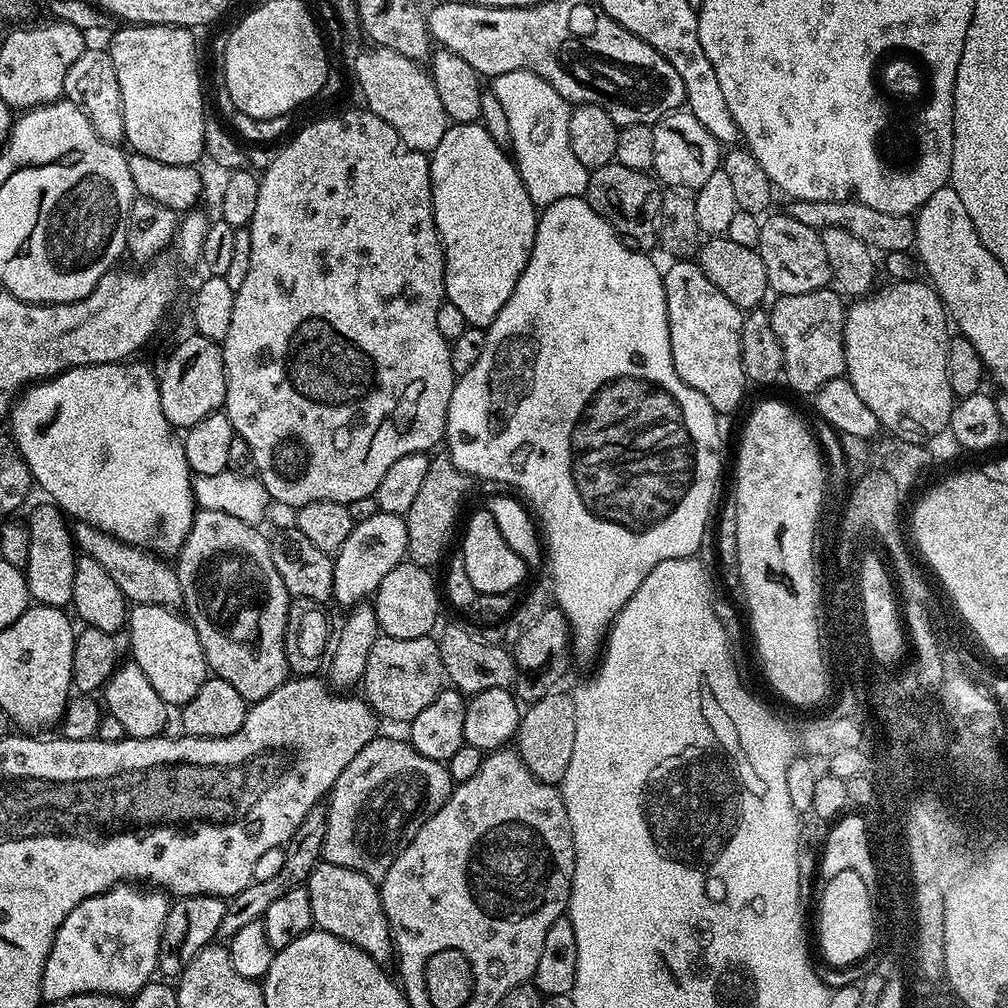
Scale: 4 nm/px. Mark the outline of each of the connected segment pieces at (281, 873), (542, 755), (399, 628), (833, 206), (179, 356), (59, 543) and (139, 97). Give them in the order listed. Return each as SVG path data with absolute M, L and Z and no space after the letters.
M320 806L314 807L306 814L302 826L298 826L298 830L294 830L294 834L284 845L286 862L282 862L282 870L278 870L278 874L274 874L274 878L266 878L266 882L255 882L246 890L227 897L226 915L222 917L222 926L218 926L217 937L224 942L232 940L234 934L238 934L238 930L242 930L242 926L248 926L250 922L263 918L270 902L274 902L274 898L282 898L282 894L286 894L286 890L301 887L307 881L314 866L321 863L325 834L325 809Z
M553 690L540 700L533 700L527 707L523 709L520 717L520 729L515 734L515 739L520 740L518 745L519 751L522 753L524 762L528 769L533 772L538 779L547 784L559 785L566 774L566 766L570 766L570 754L574 750L574 702L571 695L566 691Z
M401 562L382 578L374 593L374 607L379 631L394 638L422 638L435 629L441 619L442 592L438 580L427 568L411 562Z
M798 200L786 208L787 215L793 216L802 226L814 229L845 228L864 244L871 246L877 253L907 252L916 243L916 221L912 216L898 214L882 214L882 210L874 210L874 206L866 206L857 200Z
M189 334L168 356L164 369L159 369L162 414L172 423L173 429L187 430L202 418L221 411L226 398L226 370L224 349L217 341Z
M51 502L43 503L26 516L30 550L28 563L24 565L22 571L28 583L29 597L35 603L67 609L72 603L78 549L72 538L72 528L64 513Z
M173 24L120 26L106 45L122 90L124 140L132 152L141 152L146 158L158 158L158 162L190 165L195 165L196 159L205 155L204 92L200 89L200 64L196 61L196 40L192 36L195 36L193 29Z

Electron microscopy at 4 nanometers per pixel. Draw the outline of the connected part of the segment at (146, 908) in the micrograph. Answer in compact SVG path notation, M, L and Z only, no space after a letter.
M128 882L116 885L109 892L79 900L56 931L52 949L42 970L41 997L45 1001L65 1000L87 992L101 992L107 996L131 998L141 992L155 977L152 975L158 972L158 942L169 903L169 897L163 891L145 890Z

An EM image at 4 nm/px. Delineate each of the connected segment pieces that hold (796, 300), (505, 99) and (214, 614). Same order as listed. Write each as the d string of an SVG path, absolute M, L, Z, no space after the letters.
M831 287L819 288L816 292L806 294L790 294L789 296L776 296L776 305L770 308L774 334L778 334L778 342L782 346L784 359L783 383L788 383L796 392L815 394L819 388L826 386L834 378L844 376L844 317L846 304L839 291Z
M531 70L526 72L511 72L510 74L497 76L491 81L490 90L496 95L498 102L502 102L502 110L506 110L506 122L510 122L510 136L512 138L510 146L514 155L514 163L520 170L520 177L526 186L526 194L530 194L532 203L536 205L537 209L543 210L547 208L549 204L562 198L584 196L588 190L588 174L590 170L586 166L582 166L582 162L578 162L578 157L576 157L574 150L570 146L570 114L572 113L572 108L570 107L569 101L564 100L562 94L558 94L558 90L554 90L554 86L550 86L548 80L542 79L538 73Z
M201 508L174 560L182 582L182 608L198 634L208 671L215 679L230 682L245 702L274 694L290 676L284 649L290 597L282 574L274 570L269 537L260 530L221 510Z

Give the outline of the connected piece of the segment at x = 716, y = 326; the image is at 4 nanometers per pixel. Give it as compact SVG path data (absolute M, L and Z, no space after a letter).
M688 258L672 263L663 278L674 370L678 370L678 378L682 378L686 386L694 386L694 390L703 394L717 414L732 412L743 402L746 385L740 353L742 309L734 306L734 302L702 274L699 263Z

